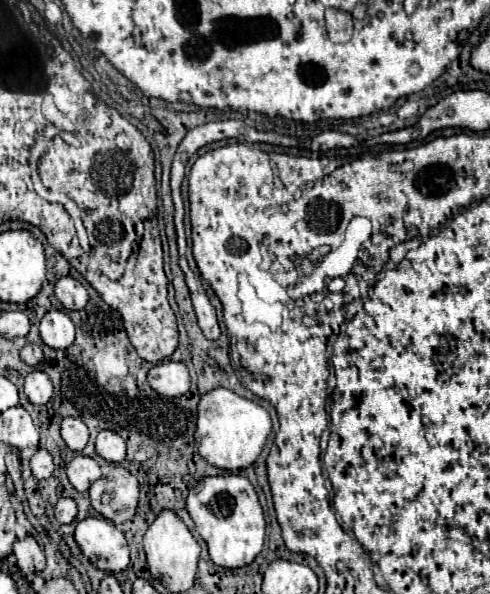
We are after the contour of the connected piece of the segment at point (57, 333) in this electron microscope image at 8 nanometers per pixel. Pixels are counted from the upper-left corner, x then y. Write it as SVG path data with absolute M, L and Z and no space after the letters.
M50 310L40 320L40 338L54 350L66 350L74 342L74 324L62 310Z

